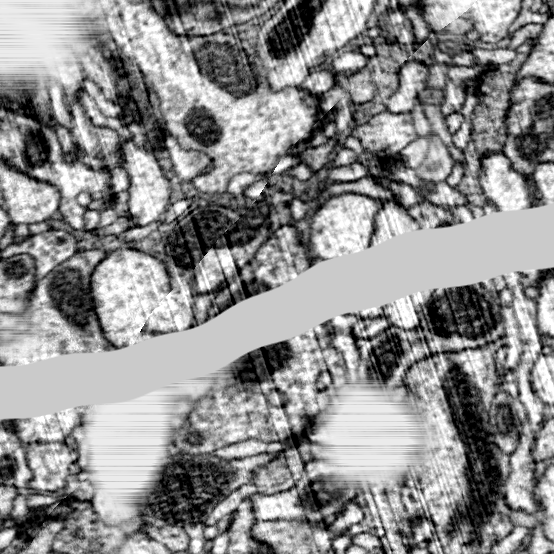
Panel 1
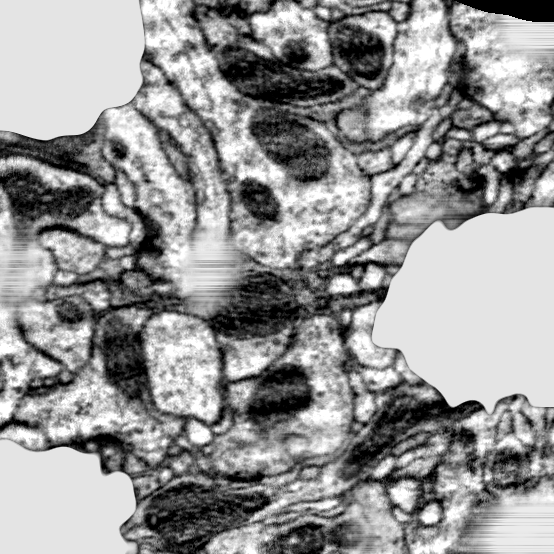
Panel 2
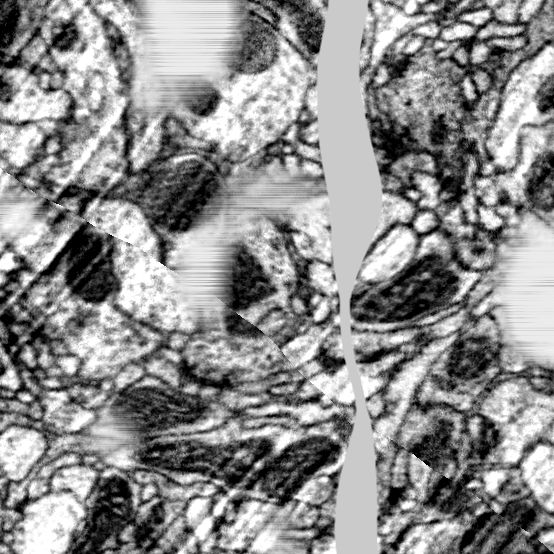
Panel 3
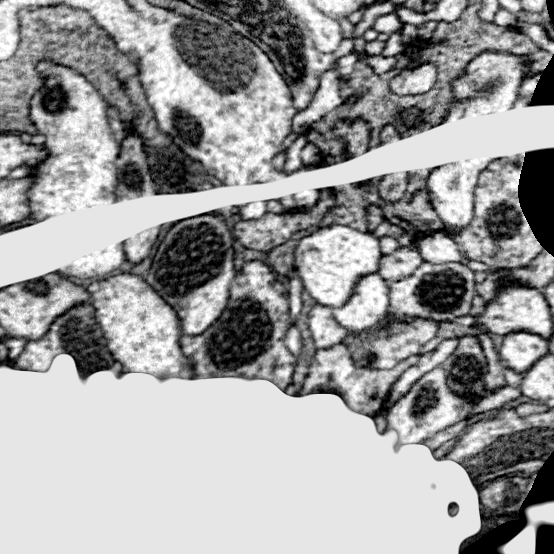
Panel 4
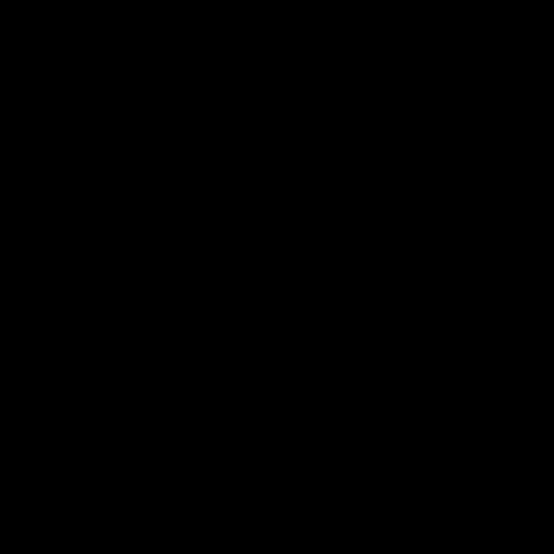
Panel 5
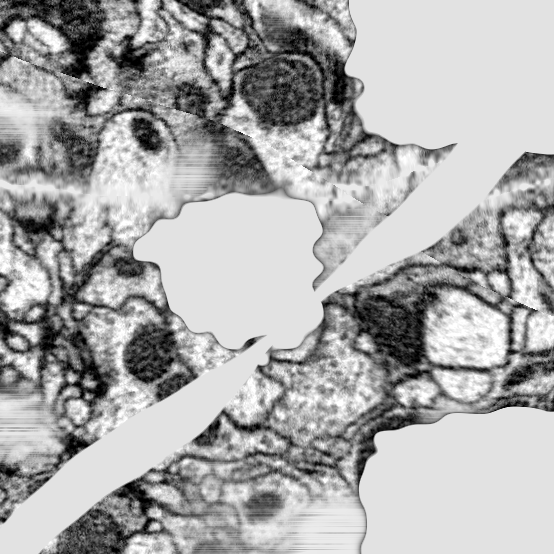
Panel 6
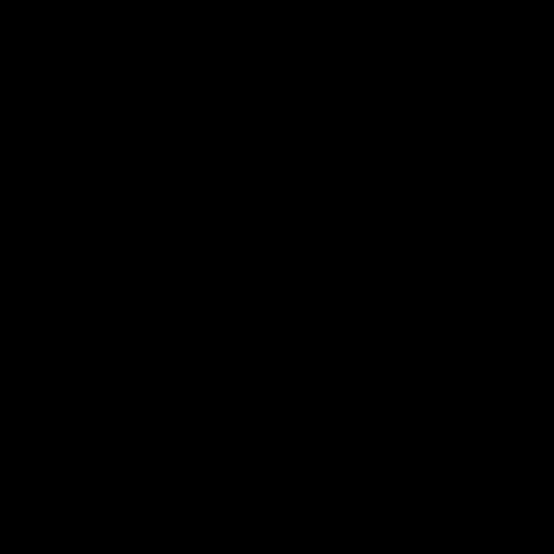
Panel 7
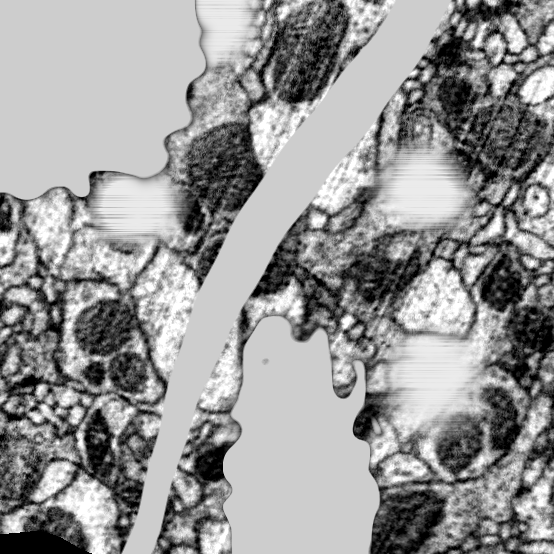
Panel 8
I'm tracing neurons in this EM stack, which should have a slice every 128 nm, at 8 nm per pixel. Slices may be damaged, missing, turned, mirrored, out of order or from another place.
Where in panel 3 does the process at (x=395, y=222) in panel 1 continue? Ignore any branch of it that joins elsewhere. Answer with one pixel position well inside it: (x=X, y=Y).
(x=394, y=251)

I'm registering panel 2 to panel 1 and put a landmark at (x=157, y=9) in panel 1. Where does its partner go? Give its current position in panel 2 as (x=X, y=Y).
(x=220, y=68)

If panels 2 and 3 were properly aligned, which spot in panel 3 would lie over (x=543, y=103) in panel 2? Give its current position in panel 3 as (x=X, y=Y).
(x=523, y=0)

